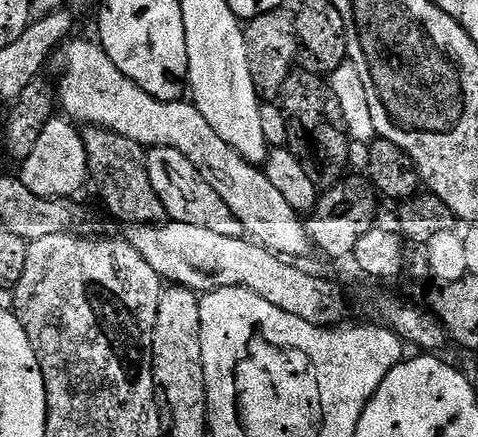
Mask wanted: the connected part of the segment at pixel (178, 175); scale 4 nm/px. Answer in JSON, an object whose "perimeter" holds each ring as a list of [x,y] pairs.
{"perimeter":[[[154,147],[147,154],[147,173],[151,177],[151,189],[163,201],[165,214],[174,223],[186,223],[187,225],[199,225],[202,229],[211,229],[222,237],[242,237],[245,235],[243,225],[227,205],[223,205],[223,197],[203,181],[203,177],[179,153],[179,149],[170,147]]]}

